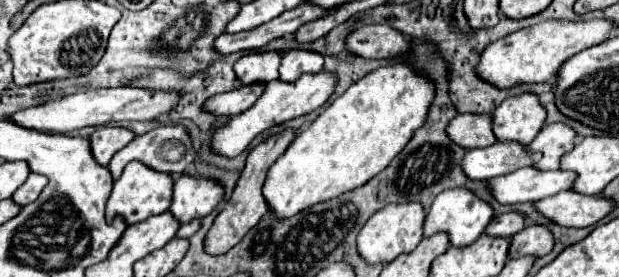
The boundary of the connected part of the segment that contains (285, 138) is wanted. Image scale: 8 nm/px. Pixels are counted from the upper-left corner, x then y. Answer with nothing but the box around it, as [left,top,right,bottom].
[206,128,296,256]

